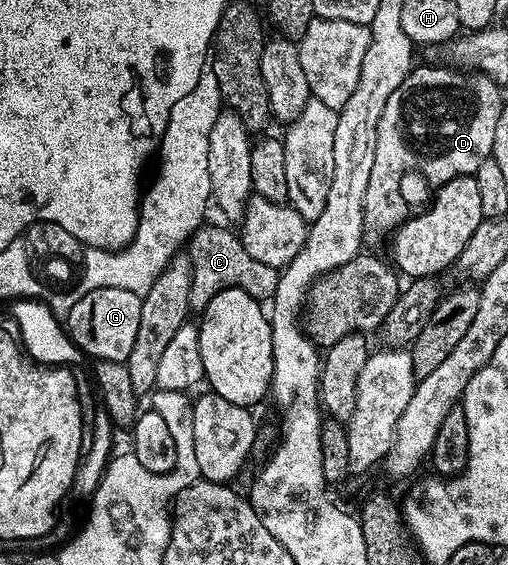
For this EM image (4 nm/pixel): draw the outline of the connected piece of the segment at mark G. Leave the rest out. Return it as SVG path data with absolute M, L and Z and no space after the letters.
M94 289L70 309L66 330L85 356L127 364L130 349L134 349L134 337L138 337L138 320L142 317L140 300L141 296L130 293L130 289Z

